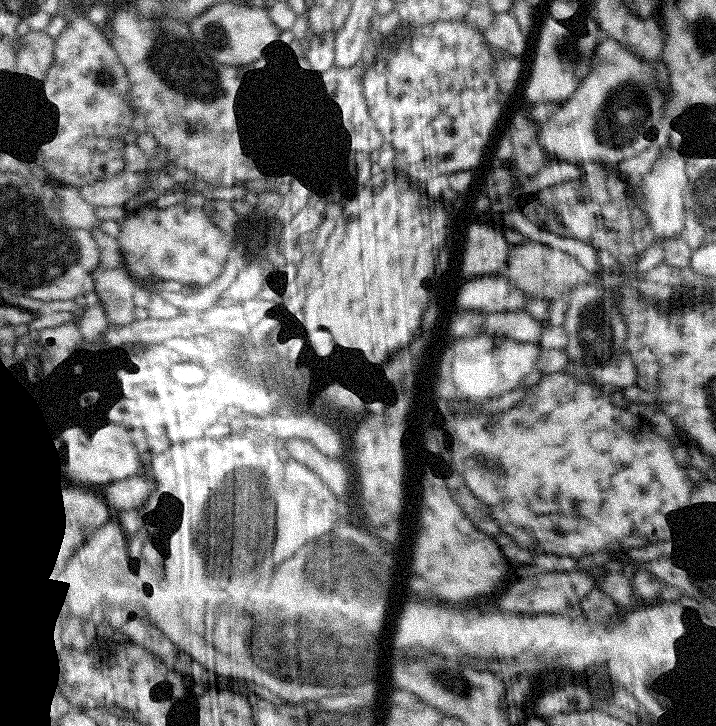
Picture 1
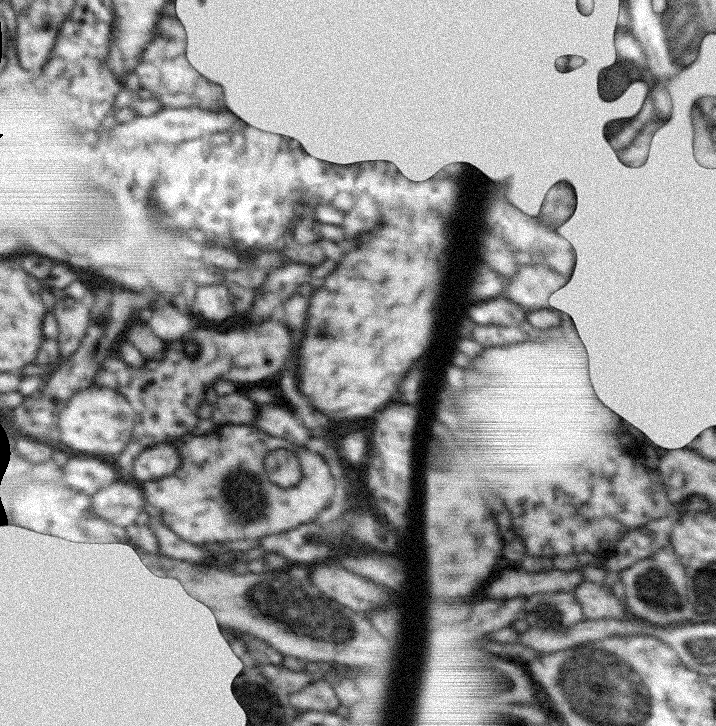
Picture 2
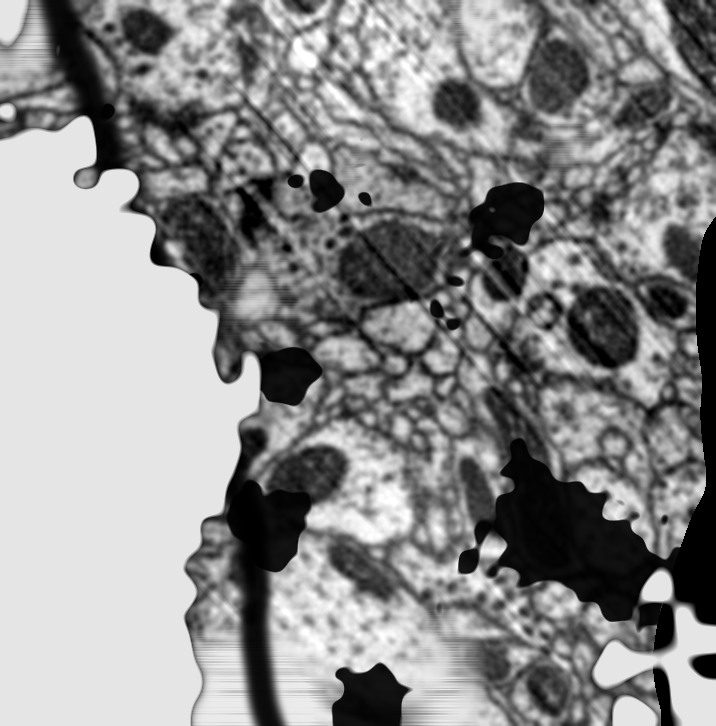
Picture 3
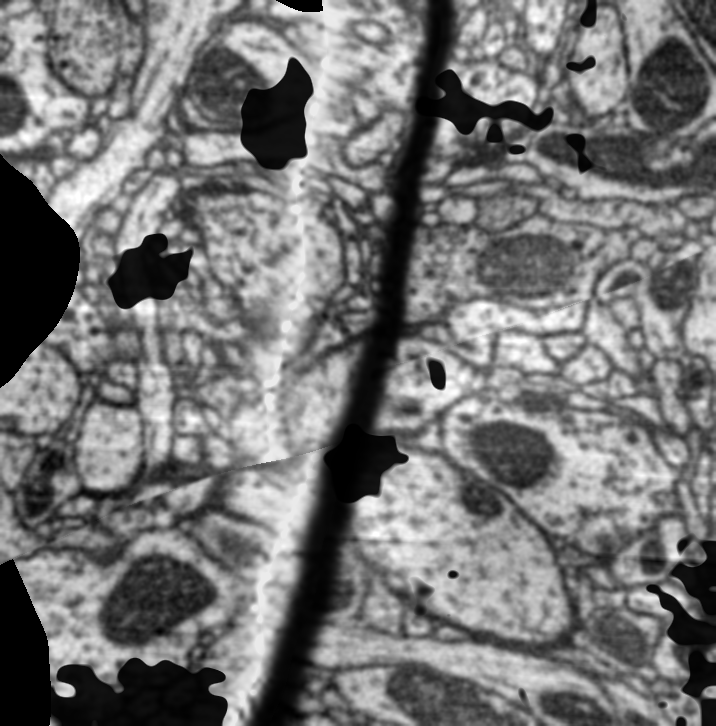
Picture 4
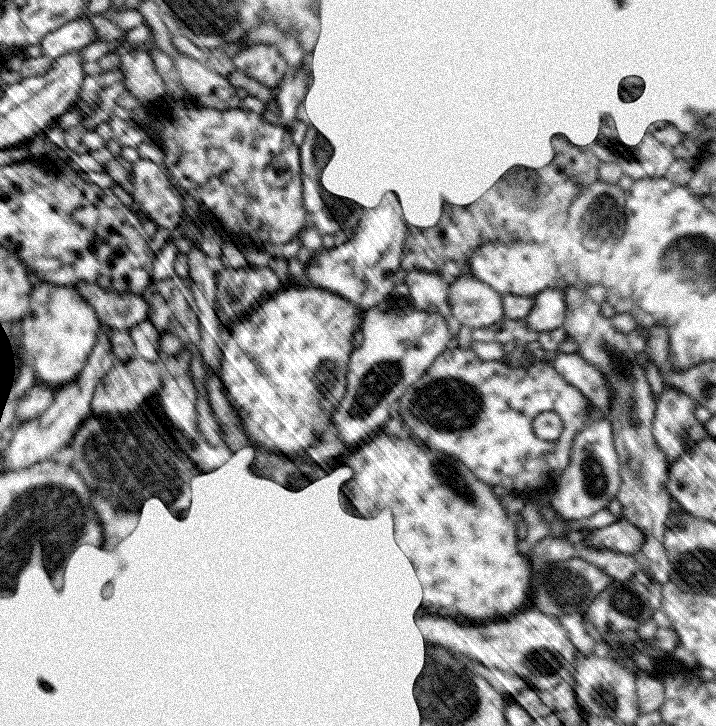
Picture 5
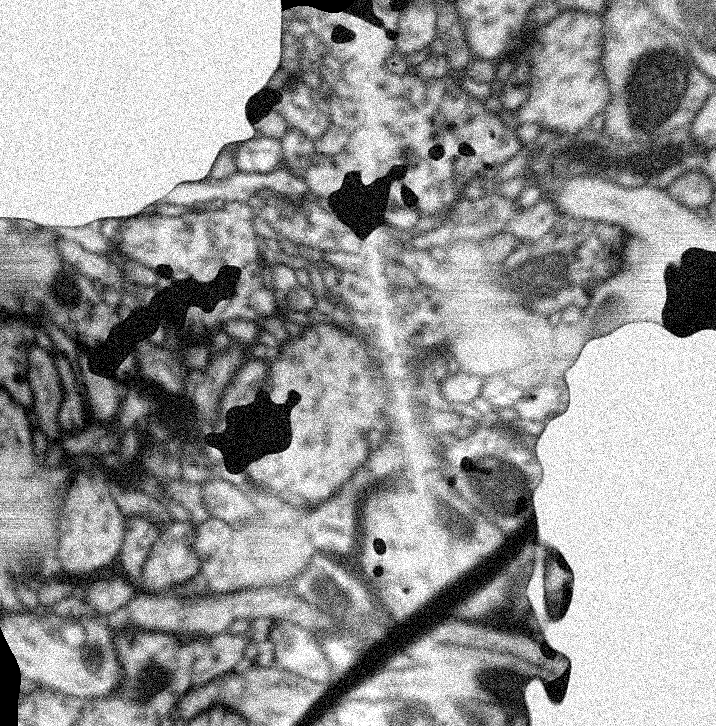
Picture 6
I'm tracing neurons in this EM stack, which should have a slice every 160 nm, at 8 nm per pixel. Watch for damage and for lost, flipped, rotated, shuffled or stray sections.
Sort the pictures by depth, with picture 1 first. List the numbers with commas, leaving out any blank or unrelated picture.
1, 2, 6, 4, 5, 3

